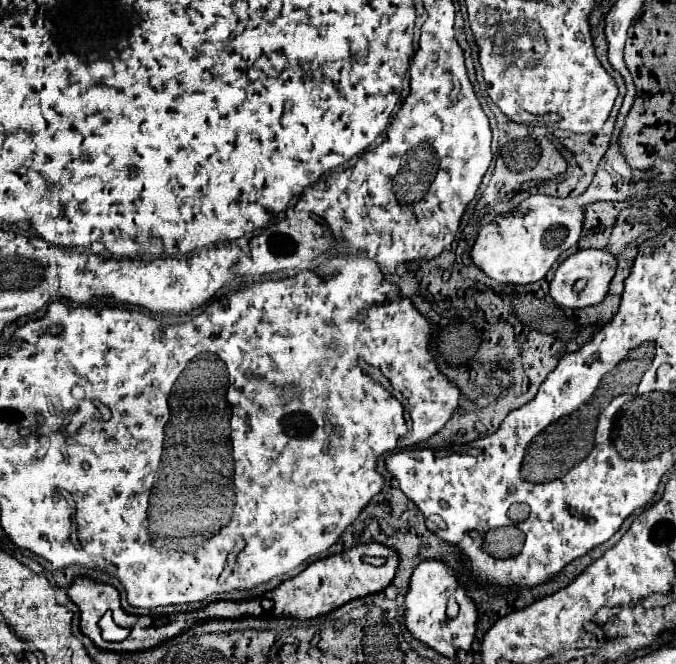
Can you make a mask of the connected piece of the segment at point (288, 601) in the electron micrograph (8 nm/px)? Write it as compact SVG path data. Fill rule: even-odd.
M374 542L370 546L354 546L354 550L346 550L346 554L336 554L312 562L304 572L300 572L290 580L284 580L276 590L268 592L266 598L274 604L276 618L292 616L298 620L312 620L316 616L324 616L332 612L334 608L340 608L342 604L354 598L364 598L368 594L382 592L394 580L396 568L398 568L398 556L388 546L378 546ZM362 556L378 556L384 558L386 564L372 566L360 562Z

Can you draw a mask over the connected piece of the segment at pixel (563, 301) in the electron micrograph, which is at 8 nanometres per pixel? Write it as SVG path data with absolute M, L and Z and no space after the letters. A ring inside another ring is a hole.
M596 248L578 250L558 266L550 282L550 294L556 300L556 304L566 308L588 308L600 304L608 294L608 286L614 278L614 272L616 272L616 256L612 256L608 250L596 250Z

